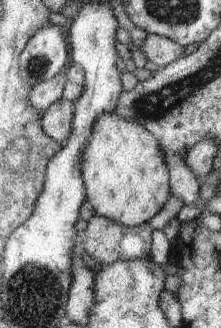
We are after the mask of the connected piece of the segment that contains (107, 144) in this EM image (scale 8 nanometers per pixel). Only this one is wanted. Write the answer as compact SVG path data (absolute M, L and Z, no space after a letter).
M118 112L100 115L93 127L92 137L83 149L82 173L87 191L87 201L92 203L97 214L134 227L148 223L171 198L171 171L167 164L166 153L159 140L144 124L126 119Z

